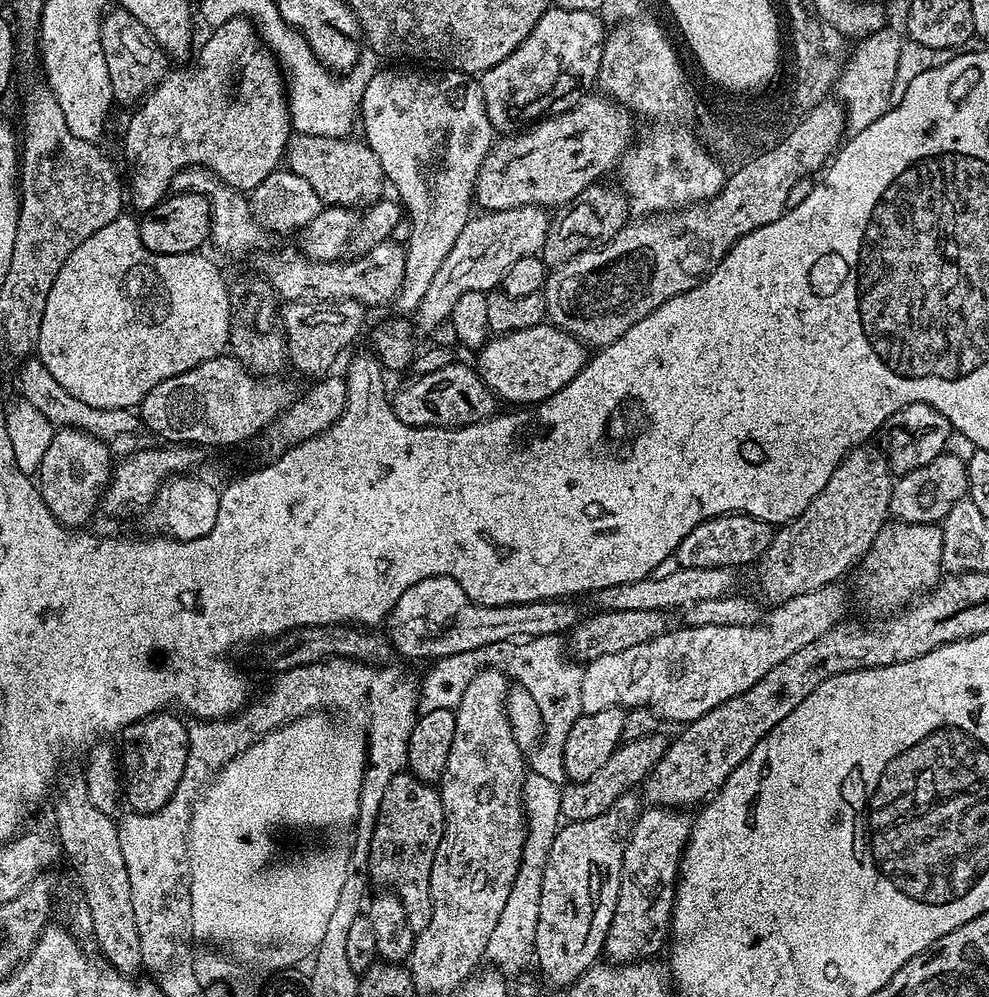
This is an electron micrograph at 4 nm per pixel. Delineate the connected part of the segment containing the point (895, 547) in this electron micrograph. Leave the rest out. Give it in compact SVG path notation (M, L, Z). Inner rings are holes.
M888 522L872 539L872 546L863 553L859 565L860 577L856 584L864 591L868 604L876 608L885 604L888 610L900 610L911 605L917 598L931 593L942 579L942 550L944 529L935 524L906 524ZM864 560L864 565L863 564Z

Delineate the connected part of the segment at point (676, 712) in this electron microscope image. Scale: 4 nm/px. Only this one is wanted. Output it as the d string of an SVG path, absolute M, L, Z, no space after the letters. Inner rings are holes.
M829 586L819 588L810 594L802 594L795 596L782 604L775 605L771 609L772 613L767 616L763 622L755 624L693 624L691 626L679 626L673 630L665 630L653 640L642 642L638 646L630 646L628 650L621 650L616 654L602 654L593 660L587 661L583 665L584 677L582 678L582 712L597 712L598 710L610 710L611 708L651 708L657 716L668 720L684 720L683 722L691 722L699 718L702 714L706 714L710 710L714 710L714 706L718 706L722 702L726 702L730 698L734 698L738 694L742 694L746 690L750 690L750 686L754 686L754 682L758 682L762 678L762 674L766 674L770 670L774 670L774 666L778 666L778 662L786 662L786 658L790 658L790 654L794 654L794 650L802 650L802 646L806 646L810 642L814 642L824 632L835 627L841 621L844 612L844 602L846 596L840 586Z

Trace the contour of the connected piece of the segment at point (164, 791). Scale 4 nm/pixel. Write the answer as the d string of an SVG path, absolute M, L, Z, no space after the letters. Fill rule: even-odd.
M165 710L127 724L119 733L118 760L122 765L122 792L132 812L158 812L174 794L187 766L189 725Z

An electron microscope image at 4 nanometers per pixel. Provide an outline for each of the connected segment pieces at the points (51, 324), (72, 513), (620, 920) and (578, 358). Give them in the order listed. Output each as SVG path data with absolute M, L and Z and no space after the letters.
M122 214L114 218L114 222L106 222L102 230L90 234L66 262L62 262L62 270L58 270L58 278L54 278L54 286L50 286L50 294L46 298L46 310L42 314L42 330L38 330L35 345L35 355L44 363L46 370L54 374L54 379L65 388L69 394L74 394L86 406L95 408L126 408L135 409L144 403L146 394L158 386L158 382L166 382L166 378L174 378L174 374L182 374L210 358L221 355L228 348L230 334L230 298L229 281L224 281L220 268L212 260L207 260L203 251L183 252L182 254L158 254L151 252L140 240L138 220L135 215Z
M62 428L53 431L50 446L42 454L38 473L38 487L46 506L58 523L66 528L80 530L96 508L101 507L102 497L111 481L114 471L114 457L108 445L89 432L77 428Z
M650 806L637 815L632 825L632 832L624 842L618 902L604 942L603 955L613 965L635 964L641 958L652 958L659 948L661 951L665 947L672 923L680 857L692 830L692 820L684 816L687 815L680 810Z
M545 322L530 326L526 330L493 335L484 347L479 349L478 371L492 395L501 401L513 400L516 403L513 405L516 406L535 406L547 396L562 390L562 386L566 386L566 382L570 382L570 378L574 378L574 374L578 374L578 370L584 368L586 363L584 352L586 352L586 346L578 338Z

